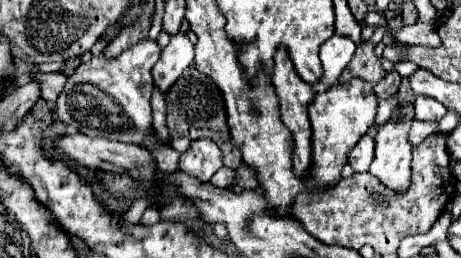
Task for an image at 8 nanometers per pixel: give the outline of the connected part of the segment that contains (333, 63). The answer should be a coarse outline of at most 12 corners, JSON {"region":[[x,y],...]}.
{"region":[[346,36],[322,44],[320,60],[326,88],[338,84],[356,44]]}

